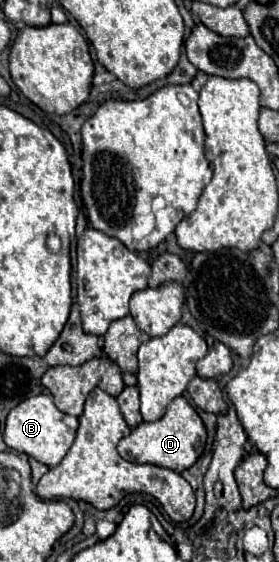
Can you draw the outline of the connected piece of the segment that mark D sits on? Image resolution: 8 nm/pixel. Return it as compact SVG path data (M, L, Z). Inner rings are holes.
M178 396L172 400L172 404L168 406L166 414L160 420L142 422L130 432L130 436L122 438L118 444L118 454L134 464L154 464L170 468L174 472L184 472L200 458L204 446L206 446L206 428L200 416L184 396Z

